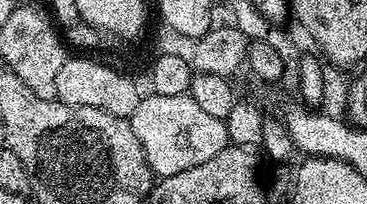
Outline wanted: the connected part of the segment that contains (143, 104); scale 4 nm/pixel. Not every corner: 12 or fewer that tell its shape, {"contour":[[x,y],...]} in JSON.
{"contour":[[190,94],[142,97],[130,116],[156,177],[228,147],[227,121]]}

